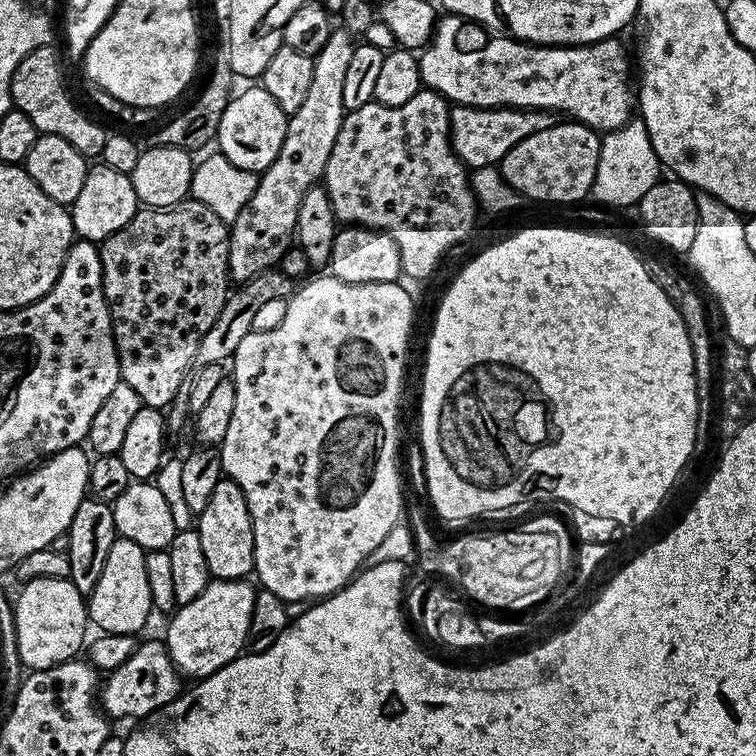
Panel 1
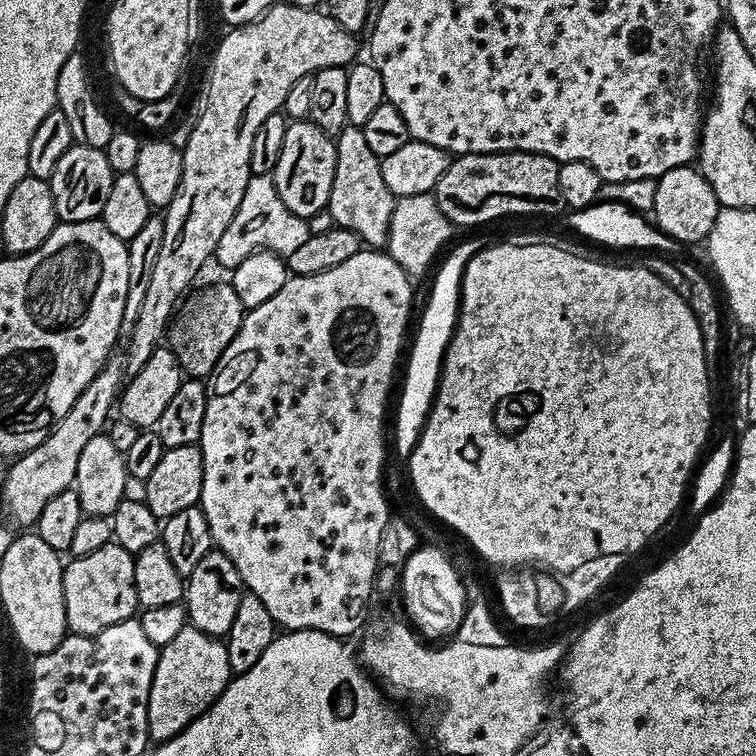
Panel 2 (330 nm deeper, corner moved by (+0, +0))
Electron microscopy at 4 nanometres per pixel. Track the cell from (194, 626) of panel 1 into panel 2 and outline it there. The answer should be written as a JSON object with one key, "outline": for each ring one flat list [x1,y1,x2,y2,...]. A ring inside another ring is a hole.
{"outline":[[186,626,174,642,160,649,158,666,154,670,154,682,150,686,148,707,148,734,159,742,174,738,194,718,198,718,226,690,234,673,226,658,223,639,206,634,202,630]]}

